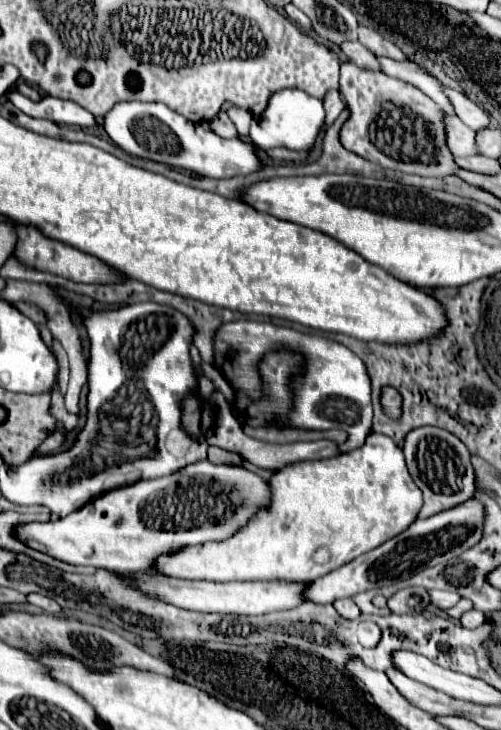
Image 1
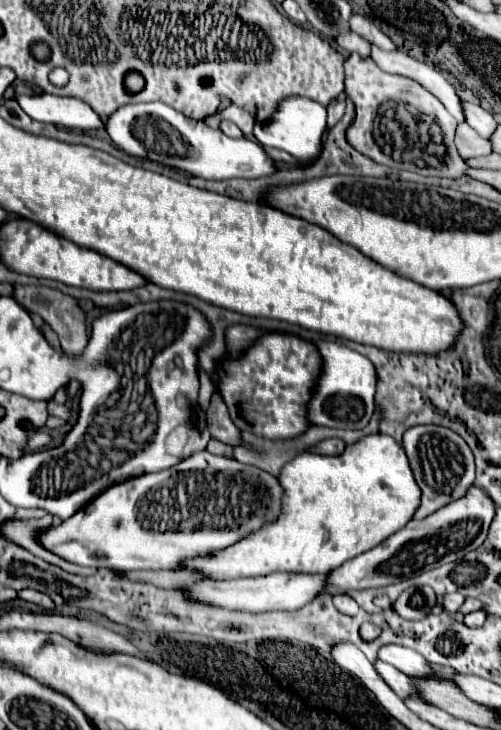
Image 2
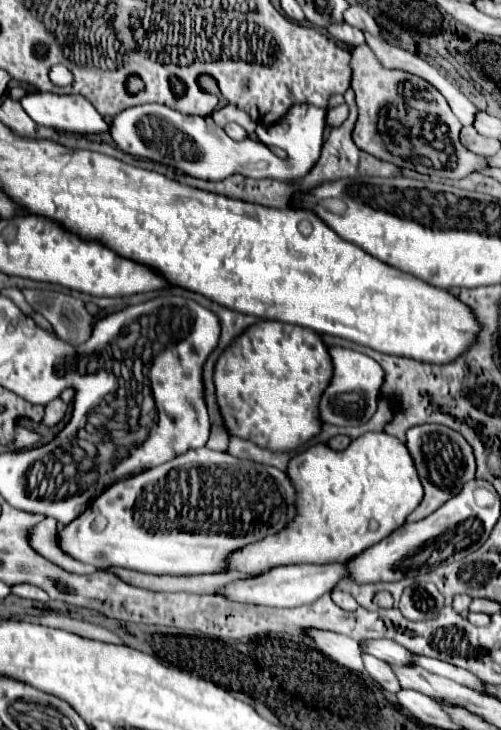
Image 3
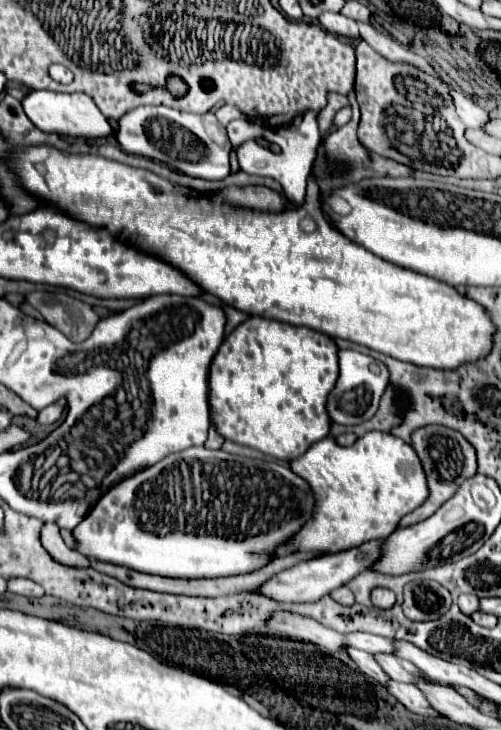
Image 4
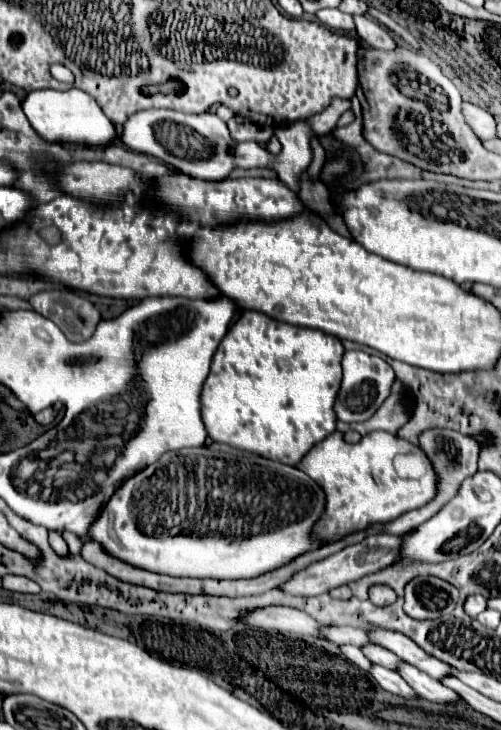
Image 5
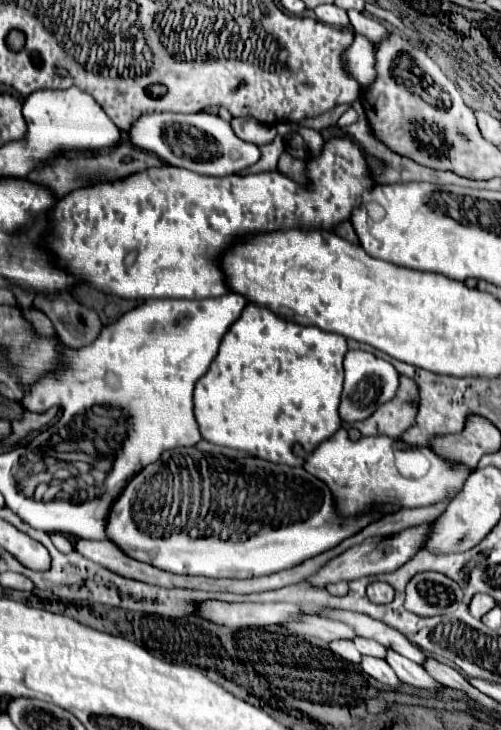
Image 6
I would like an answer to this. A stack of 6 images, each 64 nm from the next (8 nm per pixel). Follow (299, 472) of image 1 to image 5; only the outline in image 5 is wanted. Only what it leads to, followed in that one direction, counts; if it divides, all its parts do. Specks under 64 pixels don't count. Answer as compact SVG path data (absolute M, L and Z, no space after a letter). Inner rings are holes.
M334 432L316 444L298 464L298 468L316 480L326 492L326 510L314 528L316 536L320 540L336 542L348 534L364 530L370 524L394 520L408 510L428 504L438 494L438 476L434 468L430 466L418 480L404 480L392 466L392 458L396 454L406 454L408 450L410 444L406 440L400 440L388 432L370 432L356 444L344 442L344 434Z

